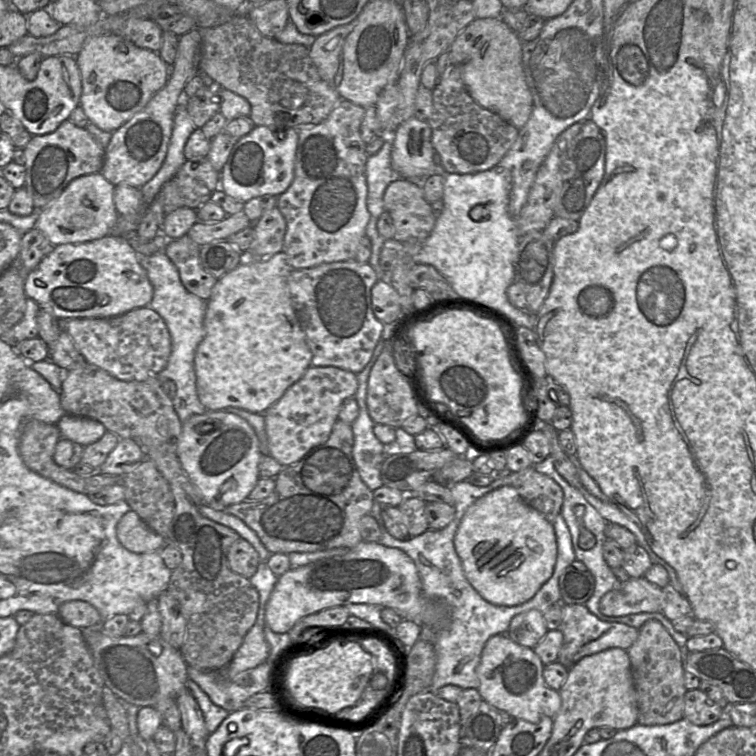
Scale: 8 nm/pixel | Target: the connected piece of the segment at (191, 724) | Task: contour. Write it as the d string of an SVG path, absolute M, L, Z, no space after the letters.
M186 688L176 699L180 711L182 729L189 736L195 749L206 751L206 740L210 733L208 732L202 711L193 697Z

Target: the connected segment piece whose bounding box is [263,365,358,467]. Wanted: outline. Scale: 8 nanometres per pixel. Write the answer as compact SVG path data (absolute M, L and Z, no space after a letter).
M310 366L303 376L263 414L270 456L281 466L290 466L312 449L325 443L343 401L355 395L358 388L355 373L333 366Z

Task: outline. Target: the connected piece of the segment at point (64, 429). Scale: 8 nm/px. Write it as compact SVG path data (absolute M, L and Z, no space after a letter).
M65 414L58 422L63 439L79 443L84 447L98 441L107 431L105 426L92 418Z

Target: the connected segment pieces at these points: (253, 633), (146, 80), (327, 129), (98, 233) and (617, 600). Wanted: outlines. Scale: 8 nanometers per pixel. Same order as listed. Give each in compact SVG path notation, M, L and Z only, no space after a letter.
M254 624L228 664L229 676L259 666L266 661L268 655L269 644L265 639L264 628Z
M113 33L91 36L75 58L82 80L79 105L89 123L112 133L140 112L170 75L169 65L159 53L137 47Z
M341 99L325 121L296 128L299 131L299 140L294 179L289 188L278 196L277 202L277 208L286 221L282 253L291 269L312 268L324 263L348 261L356 257L371 216L367 208L367 144L360 135L365 112L364 107Z
M101 172L73 179L58 198L40 211L35 228L57 246L66 243L81 243L100 239L111 234L118 212L114 204L115 185Z
M630 577L619 584L619 588L607 592L599 603L600 612L606 616L662 612L663 607L662 588L650 583L645 577Z

